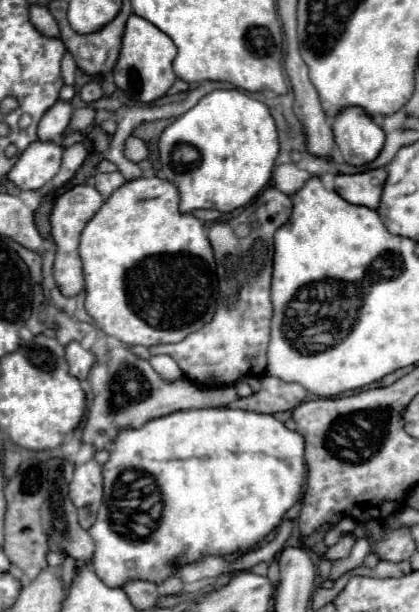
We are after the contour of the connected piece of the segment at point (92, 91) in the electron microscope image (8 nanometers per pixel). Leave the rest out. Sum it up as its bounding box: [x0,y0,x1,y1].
[79,81,103,103]

